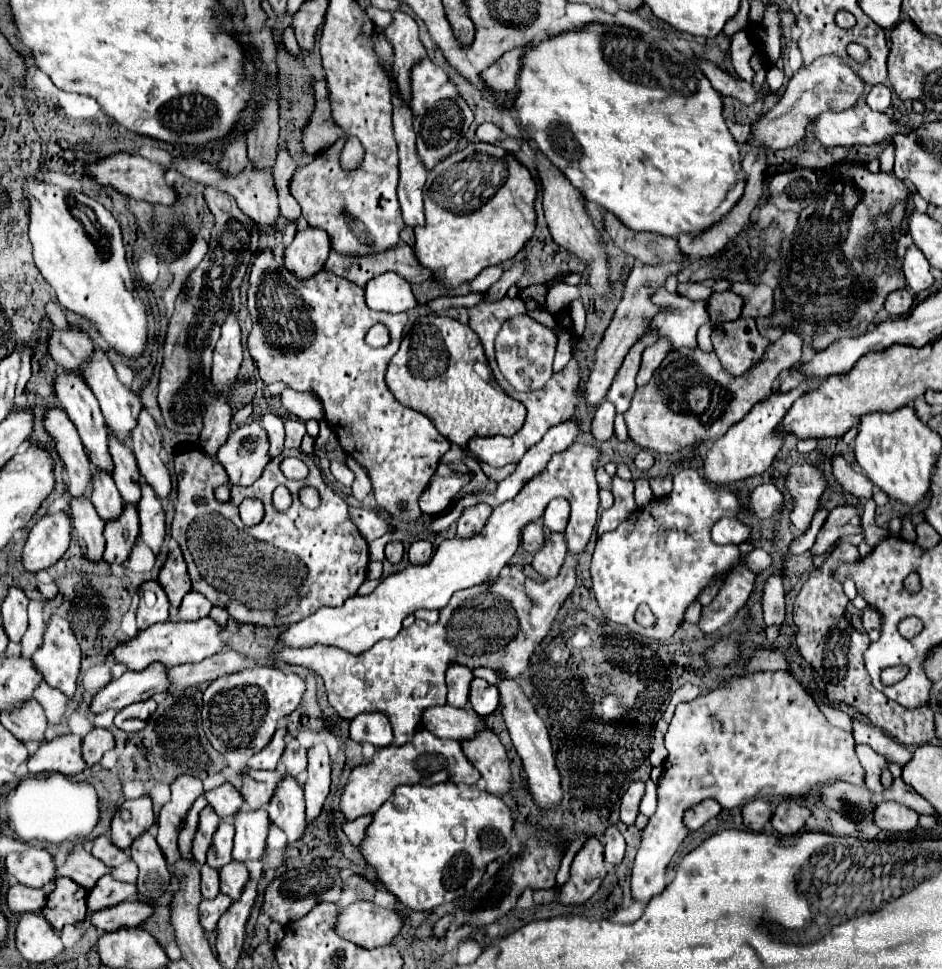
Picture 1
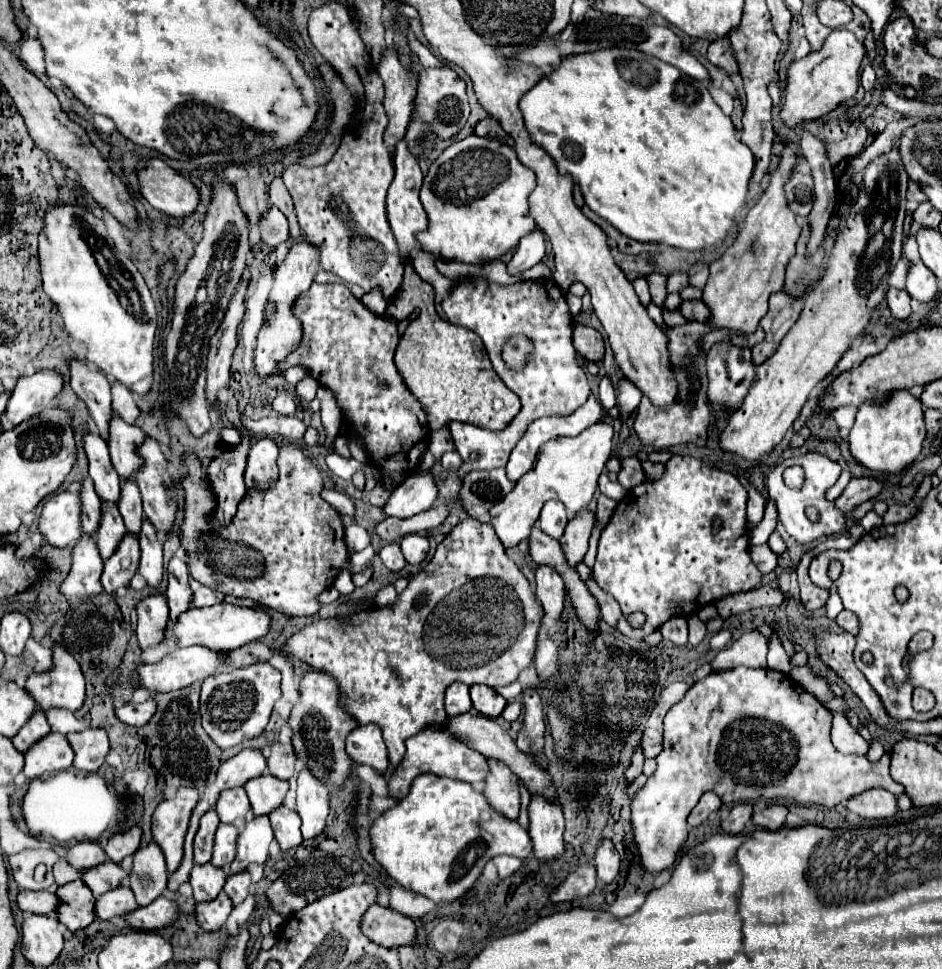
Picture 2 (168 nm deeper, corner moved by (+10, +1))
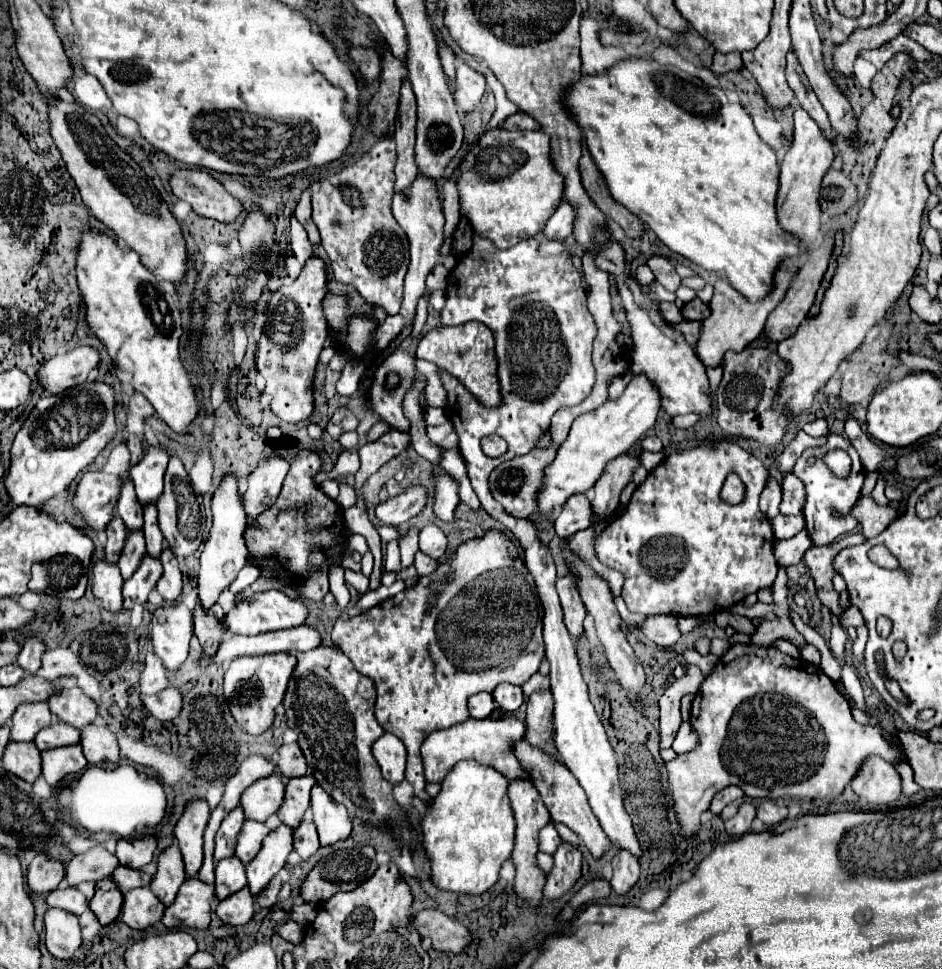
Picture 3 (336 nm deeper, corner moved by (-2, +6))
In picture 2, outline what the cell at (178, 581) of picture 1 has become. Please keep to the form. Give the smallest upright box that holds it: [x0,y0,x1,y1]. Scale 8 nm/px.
[167,557,193,621]

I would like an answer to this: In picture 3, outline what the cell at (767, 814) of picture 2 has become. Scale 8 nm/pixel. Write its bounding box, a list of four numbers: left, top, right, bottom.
[757,800,787,826]

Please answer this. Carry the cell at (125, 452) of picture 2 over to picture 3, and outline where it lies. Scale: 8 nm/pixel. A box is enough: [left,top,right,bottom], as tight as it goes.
[129,442,169,504]

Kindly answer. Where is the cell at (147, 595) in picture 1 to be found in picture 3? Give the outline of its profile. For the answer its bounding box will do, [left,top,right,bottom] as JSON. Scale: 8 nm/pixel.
[151,602,193,670]

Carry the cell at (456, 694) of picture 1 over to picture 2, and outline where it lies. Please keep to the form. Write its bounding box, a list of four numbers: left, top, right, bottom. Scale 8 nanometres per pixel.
[445,683,473,717]

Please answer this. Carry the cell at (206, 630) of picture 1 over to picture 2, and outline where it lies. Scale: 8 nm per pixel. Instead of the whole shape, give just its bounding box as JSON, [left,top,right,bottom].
[167,603,271,649]

